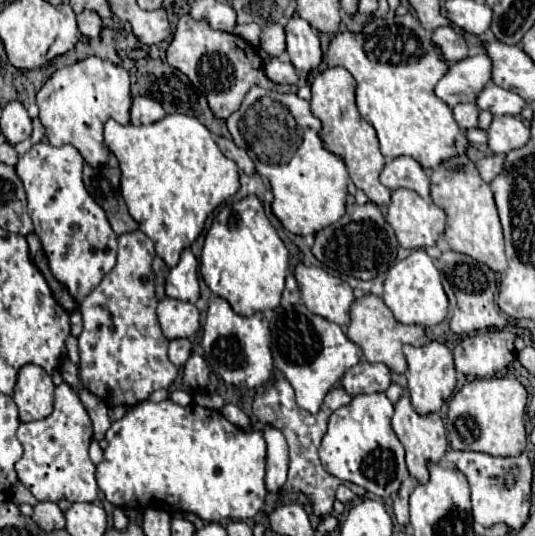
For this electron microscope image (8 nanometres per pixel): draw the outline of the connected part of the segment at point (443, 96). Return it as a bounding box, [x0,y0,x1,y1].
[434,54,492,108]

